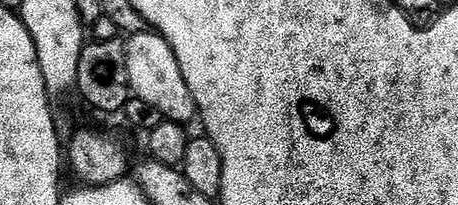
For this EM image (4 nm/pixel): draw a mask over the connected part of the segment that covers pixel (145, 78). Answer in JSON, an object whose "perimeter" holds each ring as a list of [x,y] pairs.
{"perimeter":[[[147,30],[129,37],[125,47],[131,93],[137,99],[148,102],[155,110],[160,110],[163,120],[189,125],[189,120],[193,121],[196,116],[194,99],[192,90],[188,90],[188,82],[184,82],[184,74],[180,74],[180,62],[176,62],[172,46],[168,46],[168,42],[157,31]]]}

